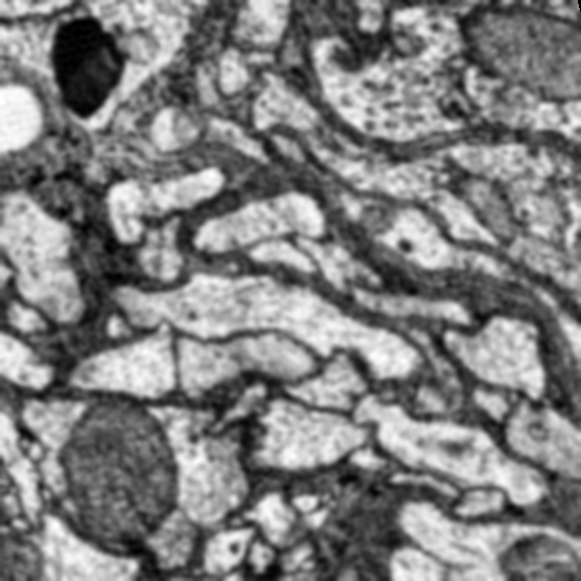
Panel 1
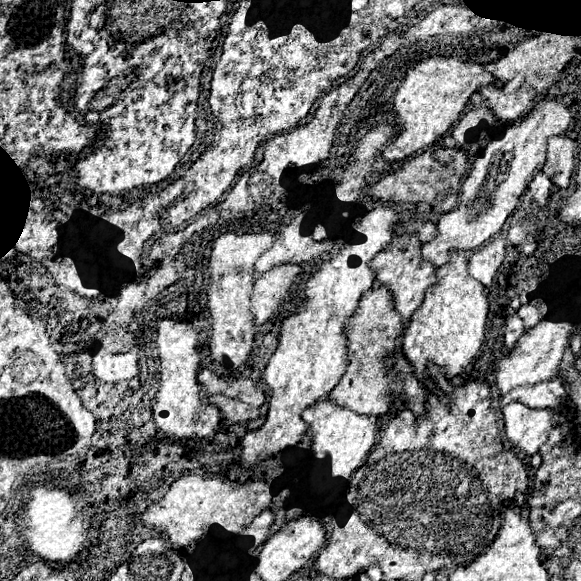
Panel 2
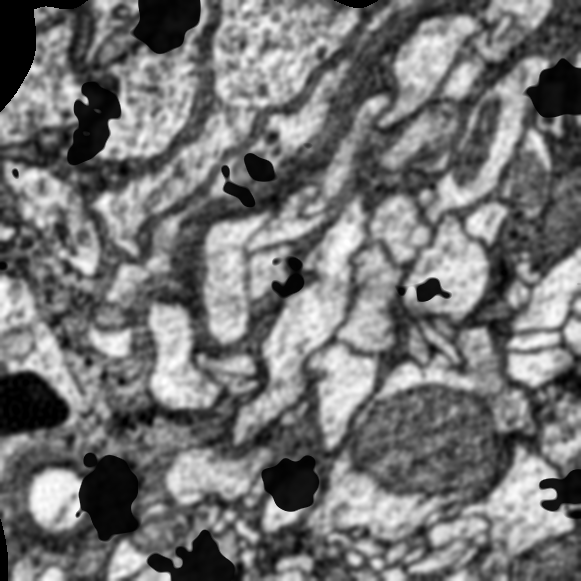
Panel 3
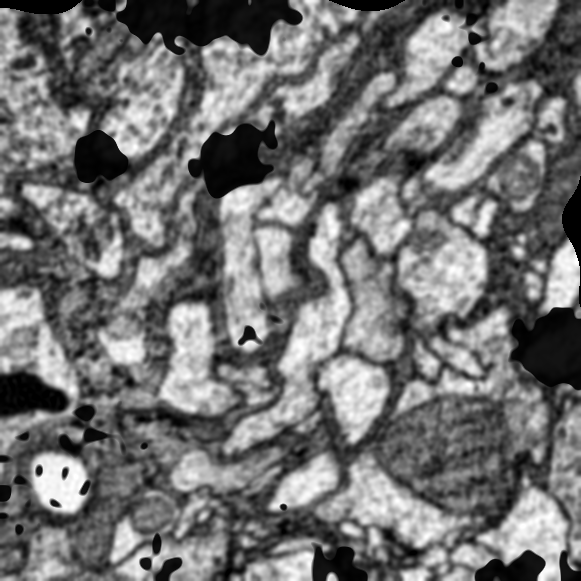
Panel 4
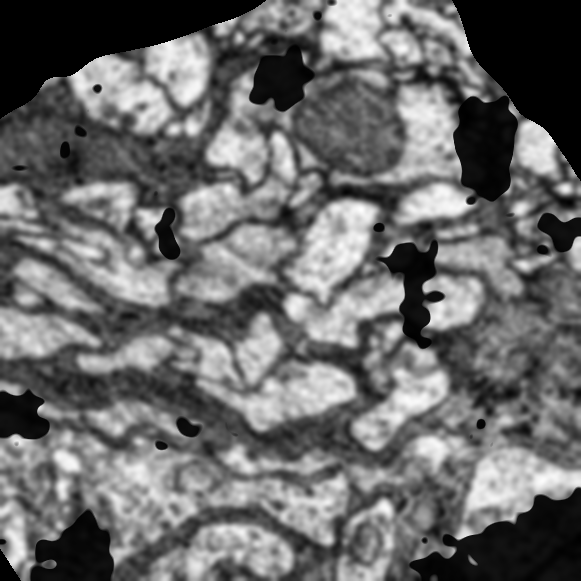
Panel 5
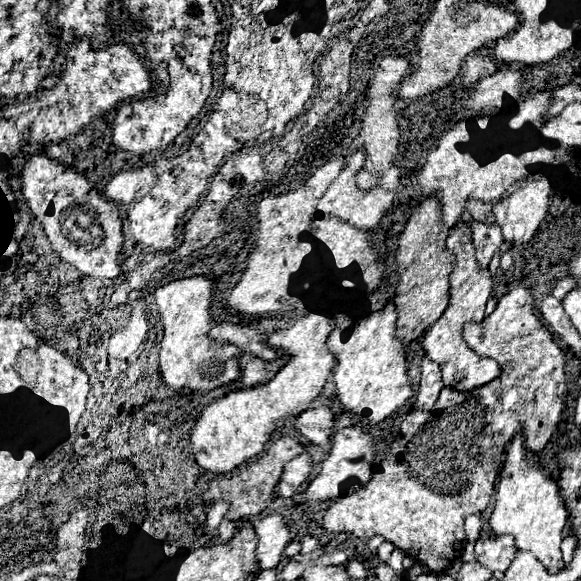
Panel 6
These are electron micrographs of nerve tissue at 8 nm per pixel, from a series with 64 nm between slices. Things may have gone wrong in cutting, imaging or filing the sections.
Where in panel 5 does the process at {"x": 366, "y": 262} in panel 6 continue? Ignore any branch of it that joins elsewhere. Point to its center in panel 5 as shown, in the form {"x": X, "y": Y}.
{"x": 256, "y": 351}

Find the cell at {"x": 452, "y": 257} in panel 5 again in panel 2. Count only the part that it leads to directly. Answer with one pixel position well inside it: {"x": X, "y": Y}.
{"x": 194, "y": 505}

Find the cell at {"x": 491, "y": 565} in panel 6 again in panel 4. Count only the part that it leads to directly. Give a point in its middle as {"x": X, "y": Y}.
{"x": 470, "y": 556}

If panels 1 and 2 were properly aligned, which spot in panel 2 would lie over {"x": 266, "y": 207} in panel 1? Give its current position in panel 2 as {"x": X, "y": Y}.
{"x": 209, "y": 290}

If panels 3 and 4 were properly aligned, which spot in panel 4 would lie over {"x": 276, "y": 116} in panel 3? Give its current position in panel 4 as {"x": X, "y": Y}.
{"x": 275, "y": 83}

